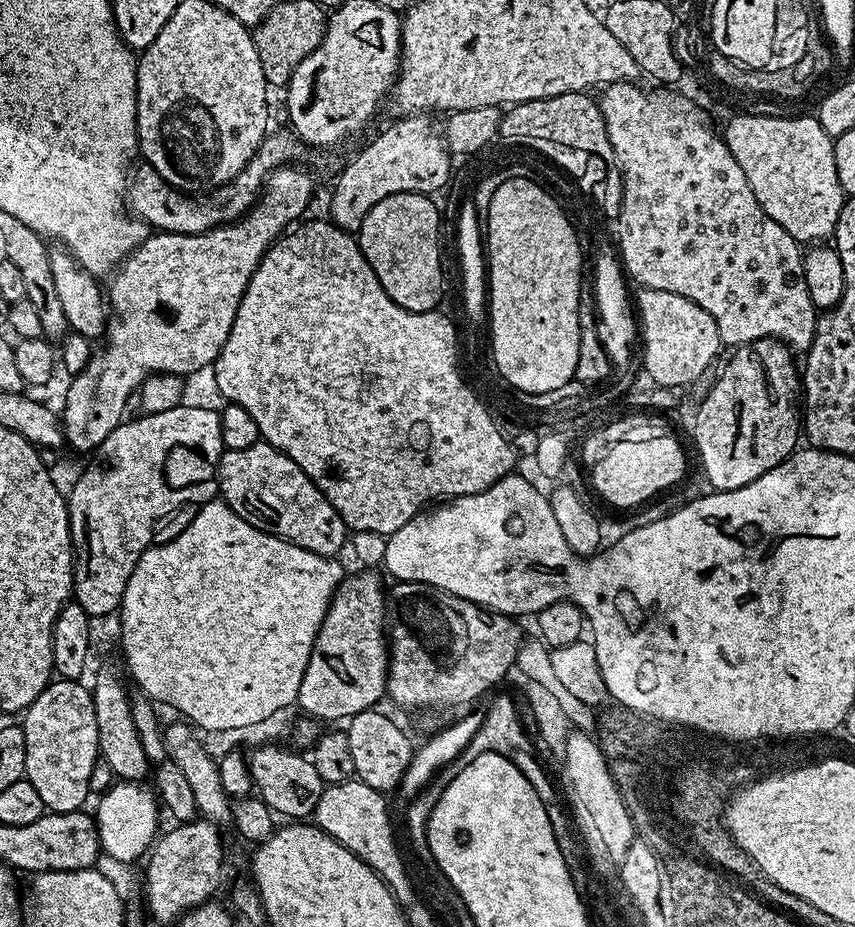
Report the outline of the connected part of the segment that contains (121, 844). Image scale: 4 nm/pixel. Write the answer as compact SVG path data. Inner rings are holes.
M116 782L99 797L100 805L94 811L96 832L100 836L100 847L105 857L128 864L153 847L157 839L156 827L160 824L161 809L158 796L151 787L143 788L140 782ZM145 851L145 852L144 852ZM144 852L144 853L143 853Z

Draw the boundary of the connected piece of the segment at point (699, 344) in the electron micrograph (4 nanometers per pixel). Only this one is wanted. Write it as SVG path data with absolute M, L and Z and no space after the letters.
M640 288L634 296L634 308L638 313L638 328L644 334L644 368L653 385L678 386L692 384L722 351L718 326L702 306L670 294L666 290Z

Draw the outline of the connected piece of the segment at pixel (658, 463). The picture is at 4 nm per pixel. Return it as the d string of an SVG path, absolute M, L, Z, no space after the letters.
M671 434L658 438L647 436L644 440L618 442L614 450L602 458L602 462L591 465L592 484L596 492L608 504L616 508L632 508L644 504L651 496L672 488L684 476L684 452Z

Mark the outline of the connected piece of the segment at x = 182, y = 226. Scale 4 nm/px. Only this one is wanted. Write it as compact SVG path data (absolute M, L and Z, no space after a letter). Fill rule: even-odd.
M269 131L264 137L252 161L240 171L228 184L223 184L207 194L193 198L167 184L148 163L144 162L131 173L126 204L131 215L141 219L149 229L156 232L173 232L174 234L202 234L222 224L230 224L240 219L257 203L268 175L276 168L291 165L306 151L295 132Z

